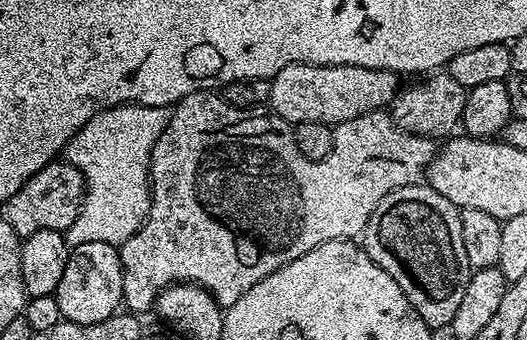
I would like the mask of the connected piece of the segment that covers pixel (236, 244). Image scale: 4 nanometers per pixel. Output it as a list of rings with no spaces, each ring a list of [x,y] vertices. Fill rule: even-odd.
[[[200,91],[198,93],[190,93],[182,97],[180,101],[175,102],[171,109],[171,118],[165,127],[165,131],[161,131],[161,135],[157,139],[157,143],[151,152],[151,176],[149,184],[151,186],[151,206],[147,212],[147,218],[144,219],[143,225],[137,232],[129,239],[125,239],[123,244],[118,246],[119,258],[121,259],[121,267],[123,268],[123,305],[126,306],[132,314],[143,315],[146,309],[150,310],[155,304],[155,298],[159,296],[163,290],[171,285],[180,283],[190,283],[199,285],[203,289],[208,289],[213,295],[213,299],[221,307],[226,307],[237,303],[237,299],[241,299],[241,295],[245,295],[245,291],[249,291],[249,287],[253,287],[253,283],[261,283],[261,279],[265,279],[265,275],[273,275],[273,271],[277,271],[281,267],[285,267],[285,263],[293,263],[293,259],[301,259],[301,255],[305,255],[309,251],[313,251],[313,247],[321,247],[321,243],[329,243],[330,241],[346,241],[348,239],[355,239],[362,234],[363,228],[369,223],[369,215],[373,215],[373,211],[377,207],[377,203],[381,203],[381,199],[385,199],[387,193],[397,191],[406,185],[414,185],[424,176],[427,165],[435,158],[437,152],[437,145],[432,138],[422,137],[421,135],[413,135],[409,131],[401,131],[401,127],[397,127],[397,123],[393,123],[390,112],[378,109],[372,113],[365,115],[357,115],[357,119],[349,119],[345,123],[334,126],[335,138],[333,139],[333,151],[329,151],[329,155],[325,155],[325,159],[320,161],[310,161],[305,159],[305,155],[301,155],[301,151],[297,151],[297,143],[293,139],[293,126],[290,121],[281,119],[273,111],[266,111],[267,113],[259,113],[263,111],[256,111],[254,108],[240,107],[238,104],[230,105],[223,97],[218,97],[220,94],[215,91]]]

